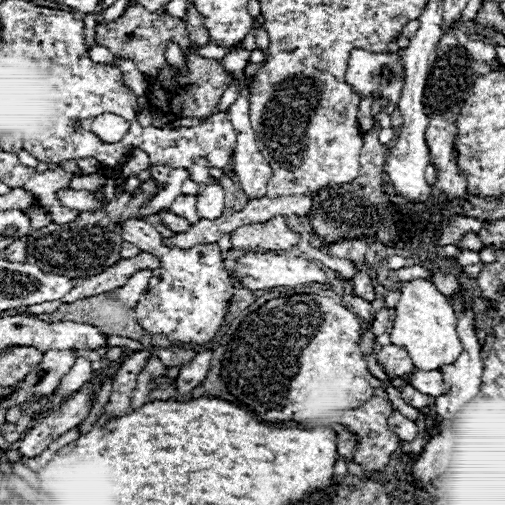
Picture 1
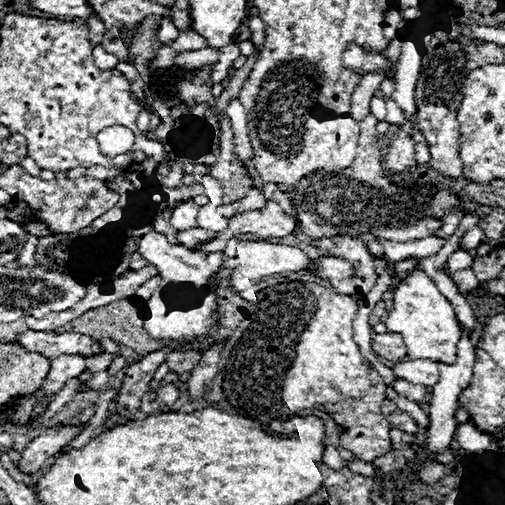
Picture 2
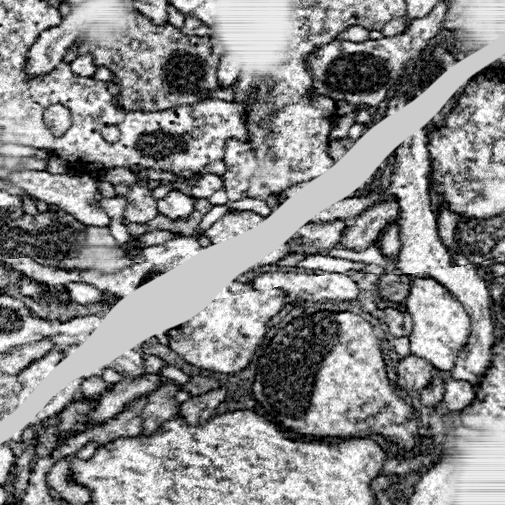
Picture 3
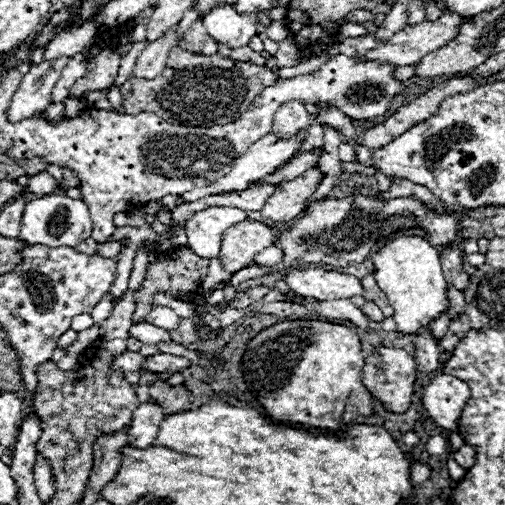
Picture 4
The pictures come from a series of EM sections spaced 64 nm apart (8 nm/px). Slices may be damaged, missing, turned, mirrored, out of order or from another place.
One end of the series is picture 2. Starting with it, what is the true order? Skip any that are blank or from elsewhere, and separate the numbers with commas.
2, 1, 3, 4

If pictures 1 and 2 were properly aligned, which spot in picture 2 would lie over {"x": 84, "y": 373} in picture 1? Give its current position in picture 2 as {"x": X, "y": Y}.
{"x": 89, "y": 383}

